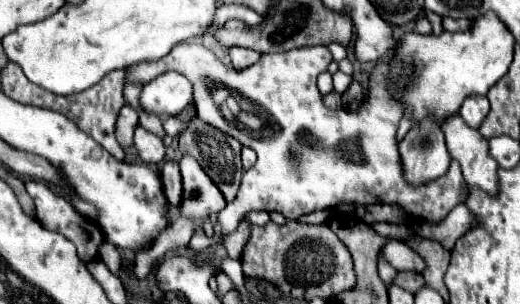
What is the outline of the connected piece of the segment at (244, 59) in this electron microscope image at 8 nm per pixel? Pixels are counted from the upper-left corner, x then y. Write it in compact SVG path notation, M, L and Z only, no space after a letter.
M231 47L231 49L229 49L229 57L231 57L233 67L239 71L239 69L245 69L245 67L251 67L253 63L257 63L261 55L259 55L257 51L253 51L253 49Z

